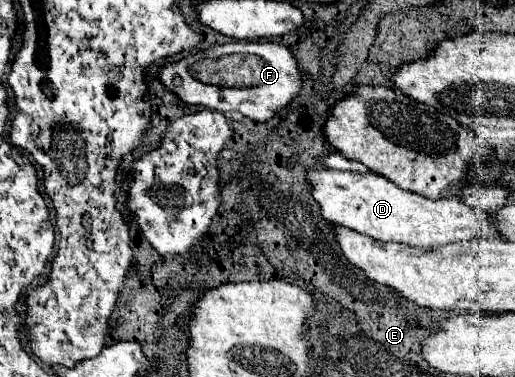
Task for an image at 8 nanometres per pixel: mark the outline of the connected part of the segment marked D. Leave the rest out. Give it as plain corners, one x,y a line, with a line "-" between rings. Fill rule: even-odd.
338,152
320,156
320,164
328,166
322,170
308,170
306,182
312,186
312,196
320,206
320,216
328,222
342,224
350,230
366,234
380,242
402,242
408,246
432,250
448,242
462,242
472,238
498,238
490,214
480,212
478,208
466,206
458,198
440,198
430,200
414,192
400,190
390,180
362,168
360,162
342,158
-
338,168
338,170
332,170
-
358,170
358,172
342,172

